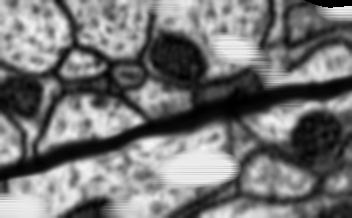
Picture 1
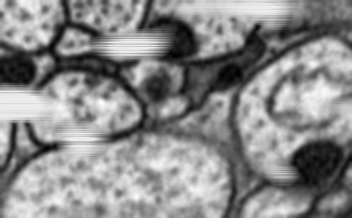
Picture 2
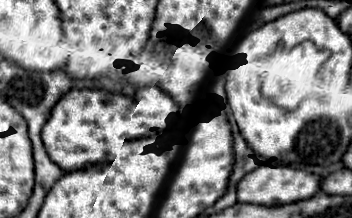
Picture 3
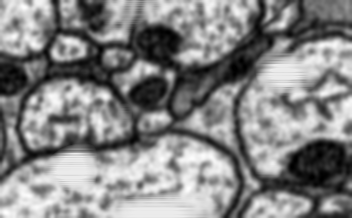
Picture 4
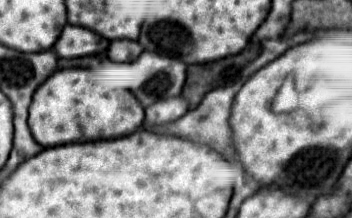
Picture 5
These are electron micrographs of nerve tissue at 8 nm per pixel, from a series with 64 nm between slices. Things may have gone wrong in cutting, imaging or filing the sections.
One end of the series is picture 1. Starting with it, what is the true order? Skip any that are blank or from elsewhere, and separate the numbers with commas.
1, 3, 2, 5, 4

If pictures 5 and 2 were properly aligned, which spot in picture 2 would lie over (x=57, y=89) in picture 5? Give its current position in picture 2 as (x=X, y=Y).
(x=57, y=89)

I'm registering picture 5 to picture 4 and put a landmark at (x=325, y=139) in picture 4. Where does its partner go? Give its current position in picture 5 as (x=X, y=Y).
(x=316, y=146)

